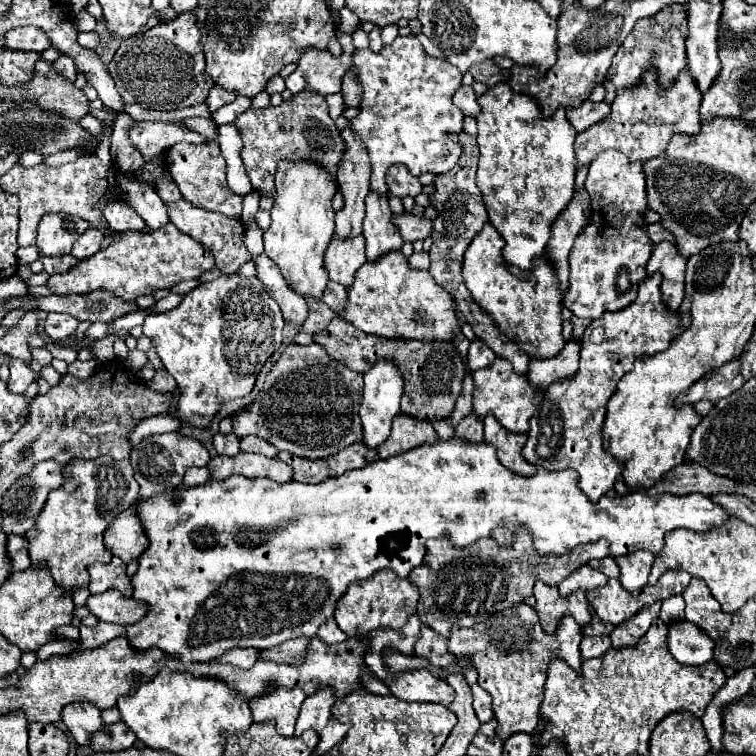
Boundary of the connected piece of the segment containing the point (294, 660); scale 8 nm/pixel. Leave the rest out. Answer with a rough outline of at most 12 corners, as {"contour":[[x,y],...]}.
{"contour":[[291,640],[261,652],[265,660],[299,664],[309,640]]}

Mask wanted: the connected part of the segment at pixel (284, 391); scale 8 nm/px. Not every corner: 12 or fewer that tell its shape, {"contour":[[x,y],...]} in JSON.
{"contour":[[289,344],[229,414],[301,458],[361,442],[363,374]]}

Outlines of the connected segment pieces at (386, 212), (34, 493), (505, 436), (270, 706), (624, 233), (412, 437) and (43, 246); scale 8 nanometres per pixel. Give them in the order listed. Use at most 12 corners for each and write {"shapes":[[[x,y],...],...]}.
{"shapes":[[[387,196],[365,202],[367,260],[401,250]],[[45,460],[3,496],[3,532],[33,528],[67,464]],[[493,416],[483,420],[485,442],[519,476],[535,468],[521,456],[527,434],[507,432]],[[275,688],[249,702],[253,722],[293,736],[305,692]],[[643,162],[589,166],[593,220],[571,252],[567,308],[633,304],[655,248]],[[409,416],[393,420],[377,448],[381,460],[439,440],[435,428]],[[45,214],[37,226],[41,256],[69,254],[89,228],[69,214]]]}

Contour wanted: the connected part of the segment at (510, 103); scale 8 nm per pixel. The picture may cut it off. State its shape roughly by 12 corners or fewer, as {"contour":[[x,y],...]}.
{"contour":[[499,82],[479,98],[477,186],[533,270],[575,194],[565,108]]}

